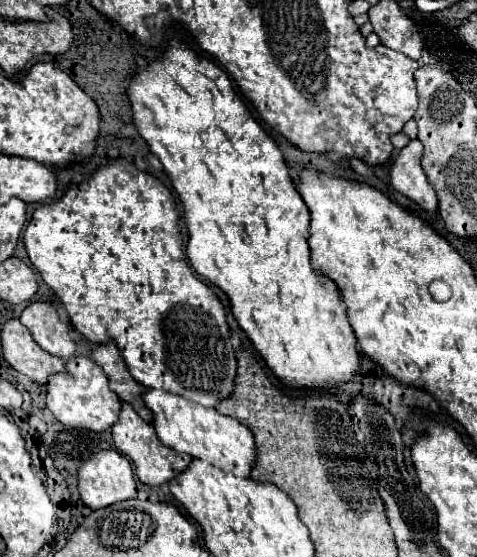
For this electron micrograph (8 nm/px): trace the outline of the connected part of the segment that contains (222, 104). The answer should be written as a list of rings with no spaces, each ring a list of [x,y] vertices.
[[[170,42],[168,50],[164,52],[164,56],[156,62],[152,62],[150,66],[138,70],[138,74],[130,80],[128,86],[128,98],[132,102],[132,112],[134,112],[134,124],[140,132],[140,136],[146,140],[146,144],[150,146],[150,150],[158,156],[158,160],[162,162],[168,178],[172,180],[174,190],[180,196],[180,202],[184,206],[184,218],[186,218],[186,226],[188,226],[188,246],[186,246],[186,254],[188,260],[192,264],[192,268],[204,276],[208,282],[216,284],[220,290],[226,292],[230,306],[232,306],[232,314],[238,322],[238,326],[246,332],[248,340],[252,342],[252,346],[256,348],[256,352],[262,356],[262,360],[266,362],[266,366],[278,376],[278,380],[288,386],[288,388],[304,388],[304,390],[330,390],[330,388],[338,388],[346,382],[350,382],[358,372],[360,372],[360,352],[358,352],[358,342],[354,336],[352,326],[348,324],[346,318],[346,306],[340,298],[340,292],[336,290],[336,286],[332,282],[328,282],[324,276],[316,274],[312,270],[310,264],[310,246],[308,246],[308,226],[310,226],[310,212],[308,206],[304,204],[302,196],[298,194],[296,186],[290,180],[286,162],[282,152],[278,150],[276,142],[262,130],[262,126],[252,118],[252,114],[248,112],[248,108],[244,106],[244,102],[238,98],[238,94],[232,88],[230,78],[226,76],[226,72],[216,66],[212,60],[198,56],[192,48],[188,48],[184,42]]]

